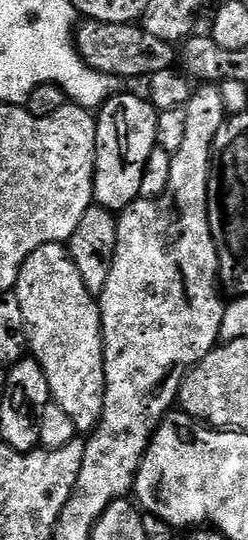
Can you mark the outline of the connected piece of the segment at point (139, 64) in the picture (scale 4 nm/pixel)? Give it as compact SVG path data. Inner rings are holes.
M84 19L76 27L74 33L75 49L79 57L93 70L104 72L110 76L118 76L124 81L134 76L146 78L157 70L175 68L177 64L177 48L174 43L156 38L149 34L138 23L118 24L117 22L97 22ZM127 79L127 80L126 80Z

